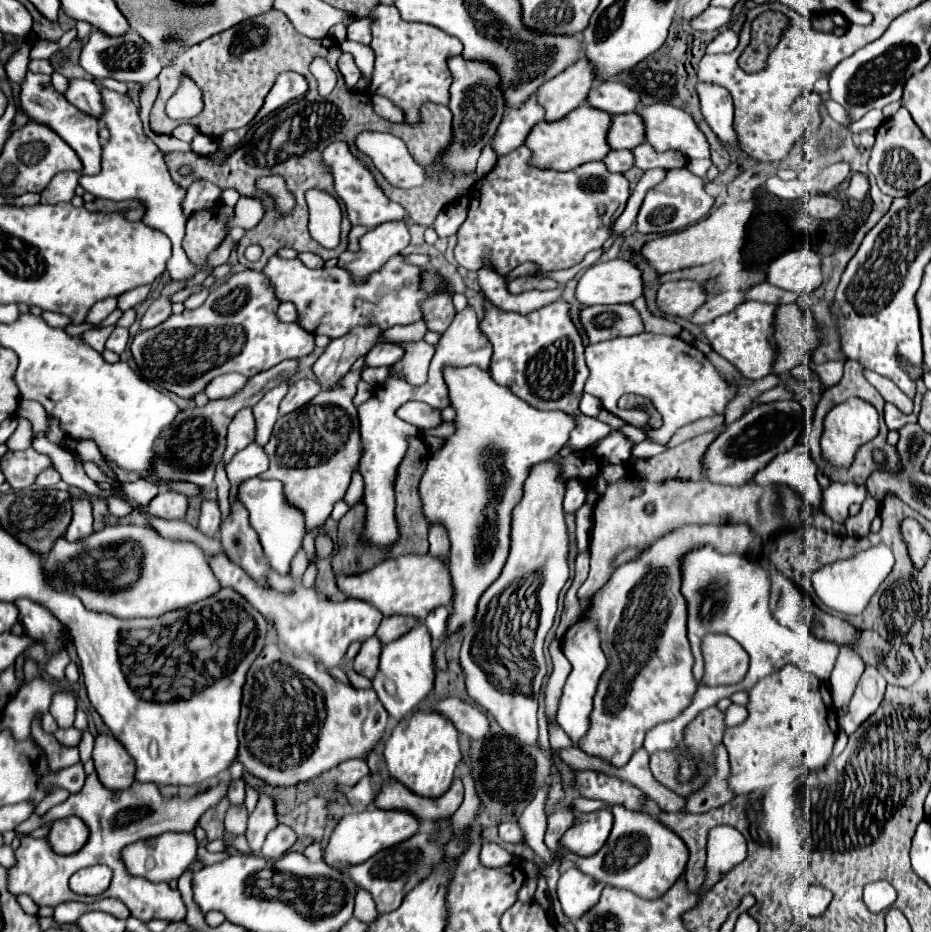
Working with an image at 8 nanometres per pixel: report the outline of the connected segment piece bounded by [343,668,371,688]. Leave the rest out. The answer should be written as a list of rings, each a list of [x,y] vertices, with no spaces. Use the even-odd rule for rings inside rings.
[[[343,668],[343,670],[345,670],[345,674],[347,674],[347,678],[349,678],[351,686],[355,686],[355,688],[369,688],[369,686],[371,686],[371,680],[369,680],[369,678],[365,678],[365,676],[355,674],[355,672],[353,672],[353,668],[351,668],[351,670],[349,670],[349,668]]]

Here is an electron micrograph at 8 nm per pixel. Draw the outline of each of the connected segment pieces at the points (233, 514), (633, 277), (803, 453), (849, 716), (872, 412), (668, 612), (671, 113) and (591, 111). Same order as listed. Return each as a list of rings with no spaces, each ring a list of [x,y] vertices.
[[[239,498],[231,502],[229,516],[221,522],[219,540],[225,550],[225,554],[239,564],[251,578],[259,580],[259,584],[265,582],[265,572],[269,568],[263,548],[259,544],[259,538],[255,536],[255,530],[249,526],[247,510],[243,510],[243,504],[239,504]]]
[[[615,258],[591,266],[577,284],[577,300],[583,306],[631,304],[643,296],[645,284],[641,270],[627,260]]]
[[[805,442],[795,444],[791,450],[773,458],[763,470],[755,474],[757,484],[787,484],[797,490],[809,506],[821,504],[821,488],[815,478],[815,462],[811,460]]]
[[[866,666],[847,710],[839,710],[839,726],[847,734],[853,734],[861,726],[861,722],[867,720],[879,708],[885,696],[885,688],[887,680],[879,674],[879,670]]]
[[[849,398],[847,402],[835,406],[825,418],[825,434],[821,436],[823,460],[837,470],[847,470],[855,460],[855,452],[863,444],[871,442],[875,436],[877,436],[877,410],[861,398]]]
[[[709,524],[709,526],[683,526],[667,536],[659,538],[649,552],[645,552],[641,558],[633,560],[631,564],[625,564],[615,570],[615,576],[591,598],[581,600],[583,610],[591,614],[597,624],[603,622],[603,630],[599,628],[601,634],[601,648],[607,654],[609,666],[607,672],[603,672],[595,702],[593,702],[593,712],[591,712],[591,728],[587,730],[587,736],[577,744],[585,754],[589,756],[599,756],[613,766],[625,766],[629,758],[643,746],[645,734],[661,724],[671,720],[673,716],[679,716],[687,704],[691,704],[691,696],[695,696],[695,688],[699,688],[699,682],[691,676],[693,668],[693,656],[687,640],[687,610],[685,610],[685,598],[679,592],[679,554],[689,552],[695,546],[711,544],[723,554],[735,552],[735,554],[755,554],[761,538],[747,528],[747,524]]]
[[[651,104],[639,110],[645,122],[647,142],[659,150],[679,150],[687,158],[709,158],[709,142],[695,120],[681,108],[669,104]]]
[[[589,104],[573,110],[559,122],[539,122],[525,140],[525,146],[533,152],[531,162],[539,168],[553,168],[553,170],[573,170],[583,162],[603,160],[611,146],[607,144],[607,128],[611,128],[613,116],[607,112],[599,112]]]

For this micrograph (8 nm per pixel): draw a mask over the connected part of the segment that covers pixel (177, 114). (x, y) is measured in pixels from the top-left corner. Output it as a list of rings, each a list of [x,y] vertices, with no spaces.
[[[183,80],[179,90],[167,102],[167,114],[173,120],[181,120],[181,122],[197,116],[201,112],[201,108],[203,108],[201,90],[191,80]]]

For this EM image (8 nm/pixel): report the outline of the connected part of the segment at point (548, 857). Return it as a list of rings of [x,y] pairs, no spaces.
[[[543,786],[535,800],[529,804],[521,816],[518,824],[522,830],[527,844],[534,852],[545,860],[545,864],[553,862],[557,856],[544,844],[544,834],[547,826],[547,814],[545,814],[545,798],[547,798],[547,786]]]

